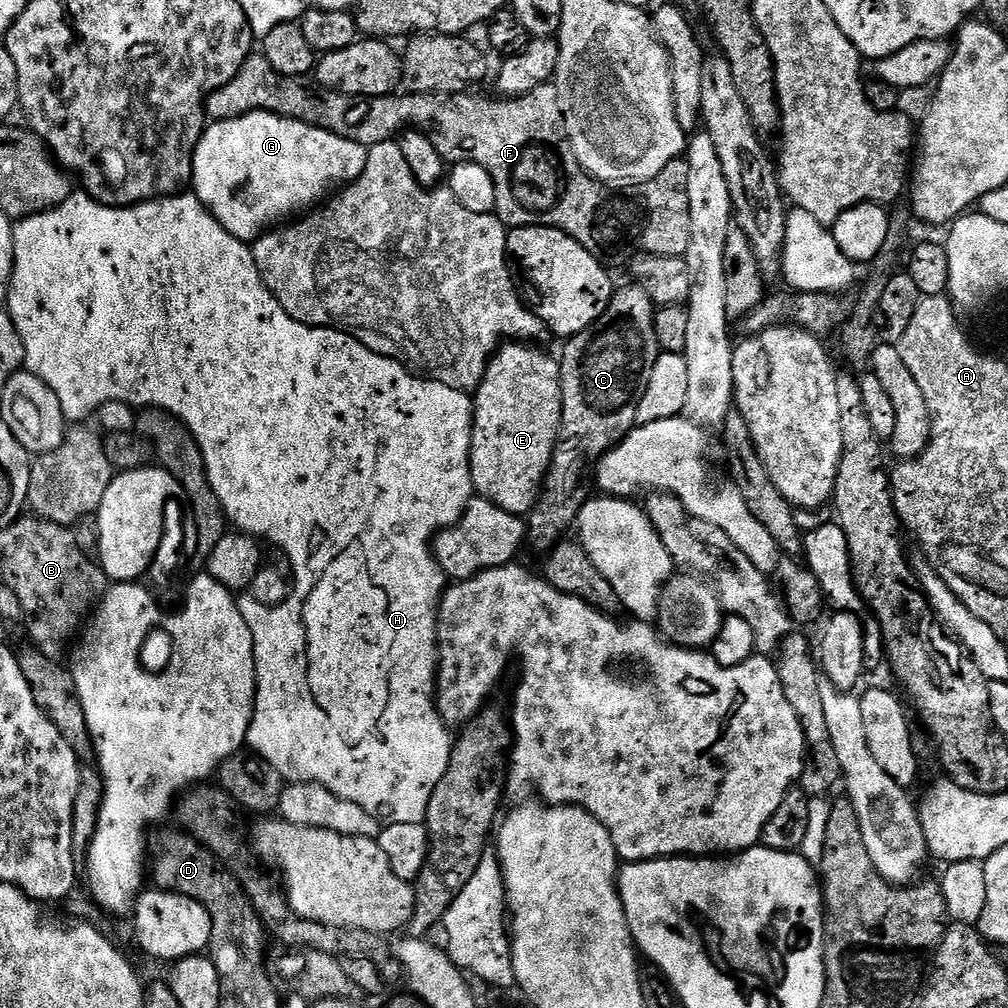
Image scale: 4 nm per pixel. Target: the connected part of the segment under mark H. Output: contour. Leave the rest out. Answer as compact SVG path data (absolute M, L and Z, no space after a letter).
M76 190L76 191L73 191L73 193L72 193L72 195L71 195L71 196L69 196L69 198L68 198L68 200L67 200L67 201L66 201L66 202L62 202L62 203L61 203L61 204L59 204L59 206L57 206L57 207L56 207L56 208L52 208L52 209L50 209L50 211L49 211L49 212L37 212L37 213L36 213L36 215L35 215L35 216L27 216L27 217L26 217L26 219L25 219L25 220L21 220L21 221L19 221L19 223L17 223L17 224L16 224L16 229L15 229L15 230L14 230L14 272L13 272L13 274L12 274L12 285L11 285L11 286L10 286L10 290L9 290L9 291L8 291L8 298L7 298L7 301L6 301L6 307L7 307L7 309L8 309L8 313L10 313L10 315L11 315L11 316L12 316L12 317L13 317L13 318L14 318L14 326L18 326L18 334L19 334L19 335L20 335L20 337L21 337L21 338L22 338L22 346L23 346L23 347L24 347L24 368L25 368L25 369L26 369L26 370L27 370L27 371L28 371L28 372L29 372L29 373L30 373L30 374L34 374L34 375L35 375L35 376L36 376L36 377L37 377L37 378L38 378L38 379L39 379L39 380L41 380L41 381L42 381L42 382L46 382L46 386L50 386L50 390L54 390L54 398L58 398L58 406L62 406L62 414L63 414L63 415L64 415L64 418L65 418L65 421L68 421L68 422L84 422L84 421L87 421L87 420L84 420L84 419L86 419L86 418L87 418L87 416L88 416L88 419L89 419L89 417L91 417L91 416L92 416L92 415L93 415L93 413L95 413L95 411L96 411L96 409L97 409L97 408L101 408L101 407L102 407L102 406L103 406L103 404L105 404L105 403L106 403L106 402L126 402L126 403L127 403L127 404L130 404L130 405L133 405L133 406L139 406L139 404L144 404L144 405L140 405L140 406L151 406L151 407L152 407L152 408L153 408L153 409L156 409L156 410L159 410L159 411L162 411L162 412L169 412L169 414L171 414L171 415L172 415L172 416L175 416L175 417L176 417L176 419L177 419L177 420L179 420L179 421L180 421L180 423L181 423L181 424L183 424L183 425L184 425L184 427L185 427L185 428L187 428L187 430L188 430L188 433L189 433L189 434L191 434L191 436L193 436L193 437L194 437L194 439L196 439L196 442L197 442L197 444L198 444L198 446L199 446L199 447L200 447L200 450L201 450L201 452L202 452L202 458L203 458L203 459L204 459L204 466L205 466L205 468L206 468L206 474L207 474L207 475L208 475L208 481L209 481L209 482L210 482L210 486L211 486L211 487L212 487L212 489L213 489L213 490L214 490L214 494L218 494L218 502L219 502L219 503L220 503L220 505L221 505L221 506L222 506L222 510L223 510L223 511L224 511L224 515L225 515L225 516L227 516L227 517L228 517L228 519L229 519L229 521L231 521L231 523L232 523L232 524L233 524L233 525L235 525L235 527L236 527L236 524L237 524L237 526L238 526L238 527L240 527L240 528L237 528L237 529L239 529L239 531L240 531L240 532L241 532L241 533L244 533L244 534L247 534L247 535L249 535L249 536L251 536L251 537L253 537L253 538L261 538L261 537L260 537L260 536L265 536L265 538L266 538L266 539L268 539L268 540L269 540L269 542L270 542L270 543L272 543L272 544L277 544L277 546L278 546L278 547L280 547L280 548L281 548L281 550L282 550L282 551L284 551L284 552L285 552L285 554L286 554L286 555L288 555L288 560L289 560L289 562L290 562L290 563L292 563L292 572L291 572L291 571L290 571L290 576L291 576L291 579L292 579L292 581L291 581L291 584L290 584L290 591L289 591L289 593L288 593L288 596L287 596L287 597L286 597L286 598L285 598L285 600L284 600L284 601L282 601L282 603L281 603L281 604L280 604L280 605L278 605L278 606L277 606L277 607L276 607L276 608L267 608L267 607L266 607L266 606L262 606L262 605L261 605L261 604L260 604L260 603L259 603L259 602L257 602L257 601L256 601L256 600L255 600L255 599L254 599L254 598L253 598L253 597L252 597L252 596L251 596L251 594L244 594L244 595L241 595L241 596L240 596L240 597L239 597L239 600L238 600L238 603L239 603L239 605L240 605L240 613L241 613L241 614L242 614L242 618L246 618L246 626L250 626L250 634L251 634L251 635L252 635L252 641L253 641L253 642L254 642L254 658L255 658L255 659L256 659L256 708L255 708L255 711L254 711L254 712L253 712L253 713L252 713L252 721L251 721L251 722L250 722L250 726L249 726L249 727L248 727L248 738L247 738L247 741L246 741L246 744L247 744L247 747L248 747L248 748L249 748L249 749L251 749L251 751L252 751L252 752L253 752L253 753L255 753L255 755L257 755L257 756L259 756L259 757L260 757L260 759L262 759L262 760L264 760L264 761L266 761L266 763L268 763L268 764L269 764L269 765L270 765L270 766L274 766L274 770L278 770L278 774L279 774L279 775L280 775L280 776L281 776L281 778L282 778L282 779L283 779L283 780L284 780L284 781L285 781L285 782L291 782L291 783L294 783L294 784L317 784L317 785L318 785L318 786L322 786L322 787L323 787L323 788L325 788L325 789L326 789L326 790L330 790L330 791L331 791L331 792L333 792L333 793L334 793L334 794L338 794L338 798L346 798L346 802L355 802L355 804L357 804L357 805L358 805L358 806L362 806L362 810L366 810L366 814L370 814L370 815L371 815L371 816L375 816L375 817L377 817L377 818L379 818L379 819L380 819L380 820L381 820L381 821L384 821L384 822L391 822L391 823L394 823L394 824L401 824L401 823L402 823L402 822L410 822L410 823L411 823L411 824L418 824L418 823L421 823L421 821L423 821L423 818L424 818L424 808L425 808L425 807L426 807L426 806L427 806L427 804L428 804L428 803L429 803L429 802L430 802L430 794L431 794L431 793L432 793L432 791L433 791L433 790L434 790L434 786L438 786L438 782L439 782L439 781L440 781L440 779L441 779L441 778L442 778L442 774L446 774L446 766L447 766L447 765L448 765L448 763L449 763L449 762L450 762L450 754L451 754L451 753L452 753L452 746L453 746L453 743L454 743L454 736L453 736L453 733L451 733L451 734L450 734L450 733L448 733L448 732L451 732L451 731L450 731L450 728L449 728L449 725L447 725L447 724L445 724L445 723L444 723L444 720L443 720L443 719L441 719L441 717L440 717L440 714L439 714L439 712L437 712L437 710L436 710L436 704L435 704L435 701L434 701L434 683L435 683L435 680L436 680L436 669L437 669L437 667L438 667L438 649L437 649L437 647L436 647L436 609L437 609L437 607L438 607L438 605L439 605L439 602L440 602L440 597L441 597L441 595L442 595L442 593L443 593L443 591L444 591L444 589L445 589L445 587L446 587L446 577L445 577L445 574L444 574L444 571L442 571L442 569L441 569L441 568L439 568L439 566L437 566L437 565L436 565L436 557L435 557L435 556L433 556L433 554L432 554L432 546L431 546L431 543L432 543L432 541L433 541L433 539L434 539L434 537L435 537L435 535L436 535L436 533L437 533L437 532L439 532L439 531L440 531L440 529L442 529L442 528L448 528L448 527L449 527L449 526L451 526L451 525L452 525L452 524L456 524L456 523L457 523L457 521L459 521L459 520L460 520L460 518L461 518L461 516L462 516L462 514L463 514L463 513L464 513L464 510L465 510L465 508L466 508L466 506L467 506L467 505L468 505L468 501L469 501L469 500L471 500L471 499L473 499L473 496L474 496L474 489L473 489L473 487L472 487L472 475L471 475L471 474L470 474L470 442L471 442L471 441L472 441L472 405L473 405L473 403L474 403L474 400L473 400L473 397L472 397L472 396L471 396L471 395L469 395L469 393L466 393L466 392L459 392L459 391L458 391L458 390L454 390L454 389L453 389L453 388L451 388L451 387L450 387L450 386L442 386L442 382L438 382L438 381L437 381L437 380L429 380L429 379L427 379L427 378L425 378L425 377L423 377L423 376L421 376L421 375L419 375L419 374L413 374L413 373L412 373L412 372L411 372L411 371L409 371L409 369L408 369L408 368L407 368L407 367L405 367L405 365L403 365L403 364L401 364L401 363L400 363L400 361L399 361L399 359L396 359L396 358L393 358L393 357L392 357L392 356L391 356L391 355L388 355L388 354L385 354L385 356L379 356L379 354L378 354L378 353L376 353L376 350L373 350L373 349L372 349L372 348L367 348L367 347L366 347L366 346L362 346L362 342L358 342L358 341L357 341L357 340L355 340L355 338L354 338L354 337L353 337L353 336L349 336L349 335L348 335L348 333L346 333L346 332L342 332L342 331L339 331L339 330L337 330L337 329L335 329L335 328L333 328L333 327L331 327L331 326L313 326L313 325L311 325L311 324L303 324L303 323L302 323L302 322L298 322L298 321L297 321L297 320L295 320L295 319L294 319L294 318L290 318L290 314L286 314L286 310L282 310L282 306L281 306L281 305L280 305L280 304L279 304L279 302L277 302L277 301L276 301L276 299L275 299L275 298L274 298L274 294L270 294L270 290L269 290L269 289L268 289L268 288L267 288L267 286L265 286L265 284L264 284L264 283L263 283L263 282L262 282L262 278L261 278L261 277L260 277L260 275L259 275L259 274L258 274L258 266L257 266L257 265L256 265L256 263L255 263L255 262L254 262L254 258L253 258L253 257L252 257L252 250L251 250L251 247L249 247L249 245L248 245L248 244L247 244L247 243L245 243L245 241L242 241L242 240L239 240L239 239L238 239L238 238L234 238L234 234L230 234L230 233L229 233L229 232L228 232L228 231L226 231L226 229L225 229L225 228L224 228L224 227L223 227L223 226L221 226L221 224L220 224L220 223L219 223L219 222L217 222L217 220L216 220L216 219L215 219L215 218L214 218L214 217L212 217L212 216L211 216L211 214L210 214L210 213L208 213L208 209L207 209L207 208L205 208L205 206L204 206L204 203L203 203L203 202L202 202L202 201L200 201L200 199L198 199L198 197L196 197L196 196L195 196L195 195L194 195L194 194L188 194L188 197L186 197L186 198L185 198L185 200L183 200L183 198L182 198L182 197L183 197L183 195L180 195L180 194L177 194L177 195L175 195L175 196L173 196L173 197L171 197L171 198L161 198L161 199L158 199L158 200L149 200L149 201L147 201L147 202L145 202L145 203L142 203L142 204L133 204L133 205L132 205L132 207L131 207L131 208L112 208L112 207L111 207L111 206L110 206L110 205L109 205L109 204L100 204L100 203L99 203L99 202L98 202L98 201L96 201L96 200L93 200L93 199L91 199L91 198L90 198L90 197L89 197L89 195L88 195L88 193L87 193L87 192L85 192L85 191L83 191L83 190Z

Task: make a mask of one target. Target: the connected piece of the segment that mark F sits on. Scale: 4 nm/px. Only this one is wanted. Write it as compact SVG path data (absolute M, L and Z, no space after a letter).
M253 54L249 56L244 65L234 74L234 78L230 78L230 82L226 82L226 86L222 86L216 92L209 92L206 101L206 116L209 121L215 122L218 120L233 120L239 116L245 116L251 112L272 112L276 116L282 118L290 118L297 120L303 124L309 124L315 128L326 130L330 134L338 134L342 138L350 138L350 142L358 142L365 146L373 144L381 144L387 140L393 139L397 134L405 131L411 126L415 131L426 134L426 138L430 138L430 142L434 142L434 146L438 150L438 154L449 165L454 164L470 164L474 163L482 166L486 170L486 174L490 174L490 178L494 178L494 198L496 199L495 216L507 226L513 228L556 228L560 232L564 232L570 238L574 238L585 250L597 260L601 262L609 262L608 260L624 260L635 257L638 254L646 256L662 256L665 255L664 248L664 224L680 224L687 226L690 222L690 194L688 193L688 183L690 182L690 166L687 159L681 158L672 160L670 166L666 166L666 170L662 170L662 174L658 174L654 178L637 183L633 192L628 192L625 196L615 196L613 189L607 183L601 182L588 175L584 167L578 162L578 158L572 149L572 143L568 140L566 134L566 126L562 118L562 110L558 102L558 90L555 83L549 82L538 86L534 90L530 90L524 96L513 96L511 98L499 98L500 100L491 100L488 96L472 96L471 91L467 92L413 92L411 94L393 94L391 96L347 96L341 92L335 92L329 88L323 88L320 84L313 82L308 78L299 76L283 76L278 74L270 66L270 62L266 62L266 58L262 54Z

